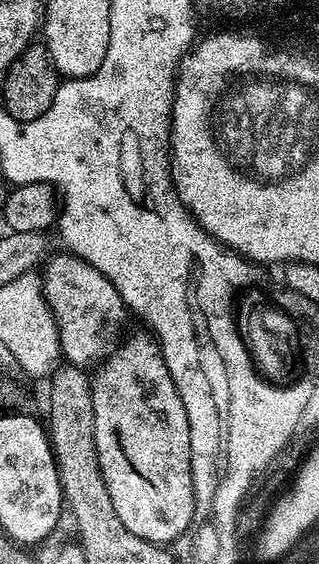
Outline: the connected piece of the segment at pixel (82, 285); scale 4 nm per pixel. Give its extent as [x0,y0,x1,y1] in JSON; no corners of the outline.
[42,253,130,368]

